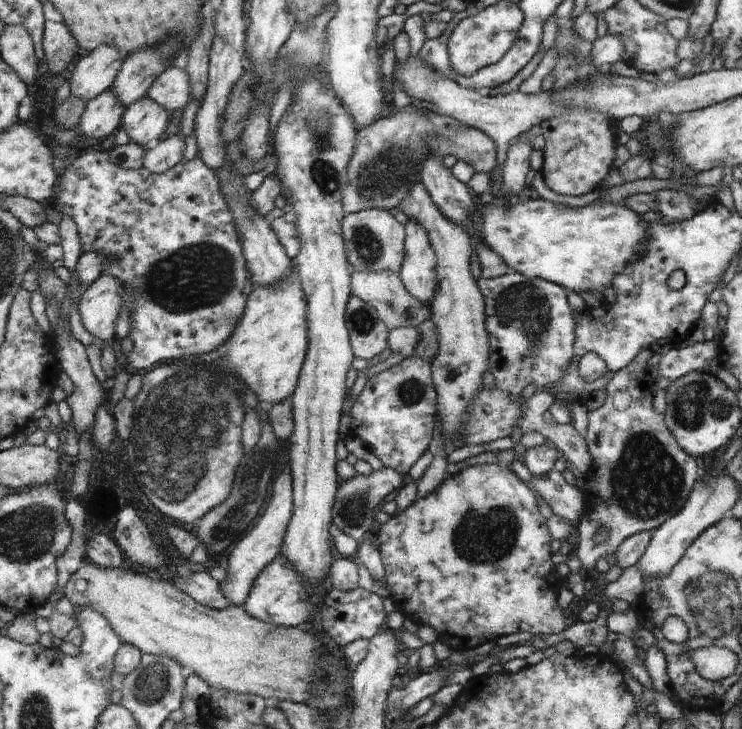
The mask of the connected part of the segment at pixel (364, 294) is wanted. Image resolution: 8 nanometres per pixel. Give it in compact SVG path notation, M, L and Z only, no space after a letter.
M390 270L382 272L357 272L353 271L350 276L350 292L358 296L360 300L366 302L376 310L380 320L388 330L396 328L413 327L417 328L431 318L431 311L427 306L422 306L400 281L399 274L394 274Z

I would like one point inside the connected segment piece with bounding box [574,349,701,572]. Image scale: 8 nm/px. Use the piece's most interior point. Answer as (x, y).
(639, 478)

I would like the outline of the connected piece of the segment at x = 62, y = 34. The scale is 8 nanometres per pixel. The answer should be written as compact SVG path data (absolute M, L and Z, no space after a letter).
M46 21L43 27L43 67L52 74L62 74L78 53L79 45L63 22Z

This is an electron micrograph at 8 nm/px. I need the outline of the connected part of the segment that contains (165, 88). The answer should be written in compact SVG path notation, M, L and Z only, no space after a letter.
M180 63L166 68L148 88L147 96L169 113L183 109L190 103L188 74Z

